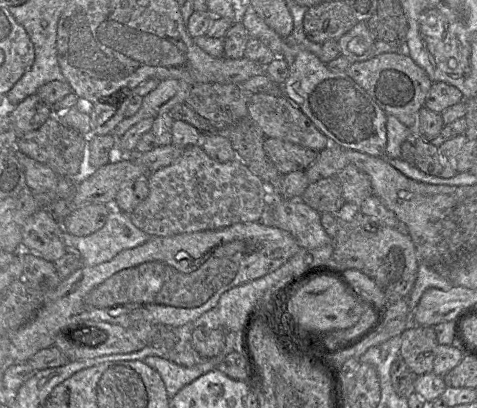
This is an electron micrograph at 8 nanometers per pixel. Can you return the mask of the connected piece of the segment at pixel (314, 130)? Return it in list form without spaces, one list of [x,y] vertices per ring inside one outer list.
[[[259,93],[249,95],[248,117],[254,121],[265,137],[289,141],[315,151],[322,151],[331,143],[299,107],[293,105],[285,96]]]

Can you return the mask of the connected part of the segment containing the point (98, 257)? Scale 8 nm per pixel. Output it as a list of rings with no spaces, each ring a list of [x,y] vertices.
[[[112,206],[105,225],[98,231],[82,237],[64,231],[66,246],[79,250],[83,267],[110,261],[119,252],[140,246],[150,237],[133,224],[129,214]]]

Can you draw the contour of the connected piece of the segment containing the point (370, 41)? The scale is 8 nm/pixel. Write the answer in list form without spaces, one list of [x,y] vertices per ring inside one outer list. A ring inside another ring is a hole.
[[[358,22],[350,31],[338,39],[340,55],[350,63],[369,60],[374,56],[375,39],[365,22]]]

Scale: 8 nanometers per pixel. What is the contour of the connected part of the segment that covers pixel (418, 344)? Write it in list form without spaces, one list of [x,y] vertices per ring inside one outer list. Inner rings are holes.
[[[409,326],[400,334],[400,357],[416,375],[433,371],[438,341],[434,327]]]

